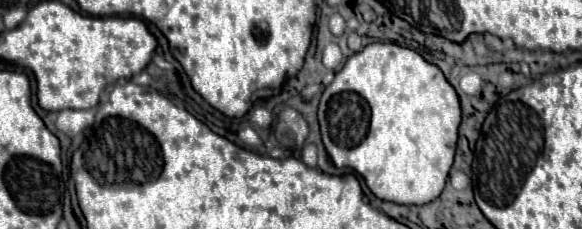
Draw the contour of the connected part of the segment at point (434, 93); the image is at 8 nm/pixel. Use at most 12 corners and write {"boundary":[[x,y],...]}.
{"boundary":[[370,43],[324,89],[334,165],[424,205],[460,99],[414,49]]}

